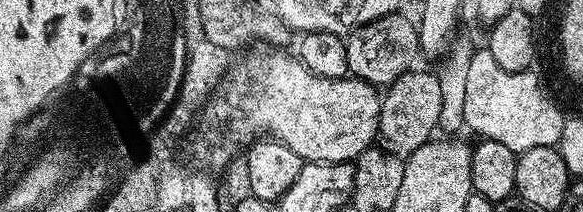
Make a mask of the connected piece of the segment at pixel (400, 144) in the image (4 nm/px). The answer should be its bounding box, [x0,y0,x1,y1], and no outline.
[378,69,441,159]

